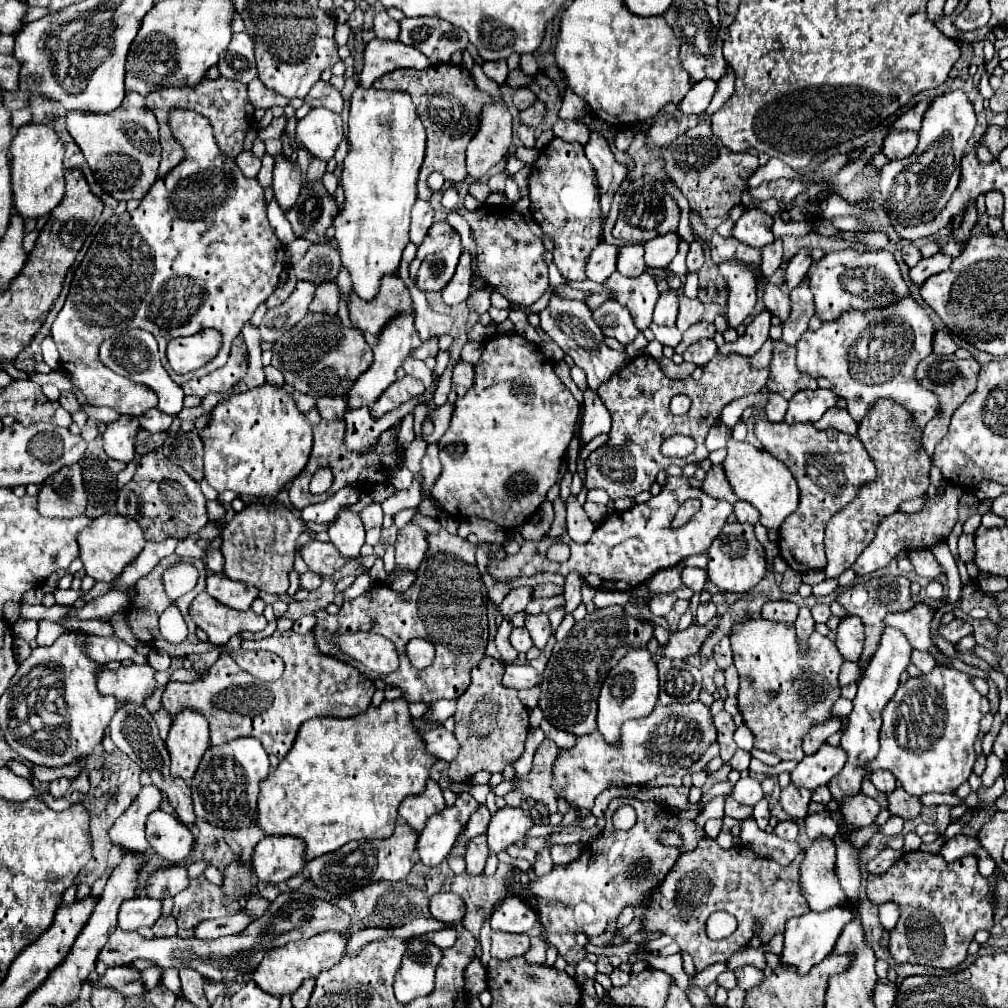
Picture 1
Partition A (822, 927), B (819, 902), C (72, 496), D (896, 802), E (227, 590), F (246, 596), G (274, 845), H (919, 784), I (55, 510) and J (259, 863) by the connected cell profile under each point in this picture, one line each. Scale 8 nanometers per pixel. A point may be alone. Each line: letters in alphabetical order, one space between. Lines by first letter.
A
B
C I
D
E F
G J
H

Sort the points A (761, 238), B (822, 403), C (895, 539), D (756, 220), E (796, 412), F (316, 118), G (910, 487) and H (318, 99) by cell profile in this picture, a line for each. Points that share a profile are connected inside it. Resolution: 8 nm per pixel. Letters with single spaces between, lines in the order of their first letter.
A D
B E
C
F
G
H

